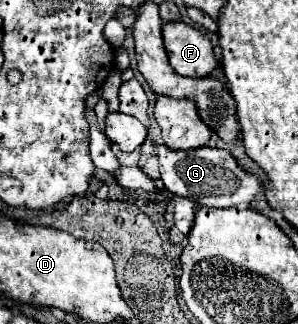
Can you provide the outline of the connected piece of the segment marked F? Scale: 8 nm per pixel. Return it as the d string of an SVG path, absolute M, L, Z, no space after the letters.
M174 21L174 23L164 23L162 35L170 65L178 75L202 79L210 75L218 65L210 39L198 29Z

